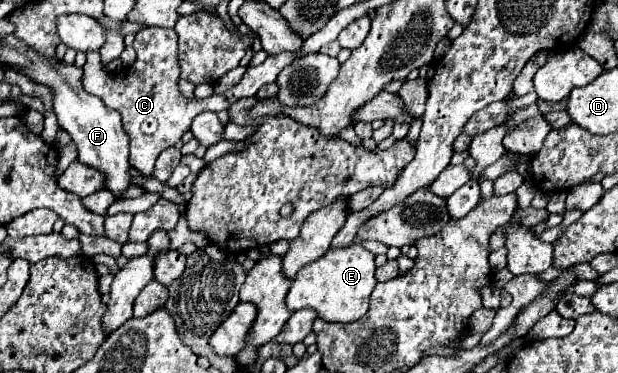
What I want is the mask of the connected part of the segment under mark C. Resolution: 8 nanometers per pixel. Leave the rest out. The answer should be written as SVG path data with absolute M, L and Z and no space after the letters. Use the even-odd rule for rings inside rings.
M145 27L135 35L133 49L137 53L137 59L133 65L123 67L117 73L107 73L101 65L101 55L97 51L87 53L87 63L83 67L83 87L85 91L97 95L103 99L103 103L109 109L115 109L121 113L123 127L131 139L131 155L129 163L133 169L137 169L145 179L153 177L153 167L159 157L159 153L167 147L173 147L185 131L191 129L191 121L201 111L221 111L229 109L235 101L245 97L255 97L259 87L273 83L283 67L287 67L293 61L291 53L267 57L257 67L247 67L243 79L229 91L221 95L211 95L207 99L185 99L177 89L179 79L179 57L177 57L177 33L175 29L163 29L163 27Z

